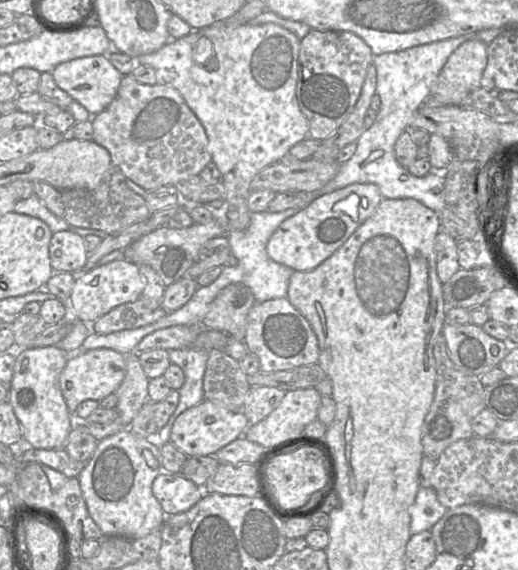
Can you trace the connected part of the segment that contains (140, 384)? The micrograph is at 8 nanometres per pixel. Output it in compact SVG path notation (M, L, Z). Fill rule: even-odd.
M138 353L126 356L126 375L116 390L118 397L118 417L110 424L88 423L91 434L101 441L106 437L130 428L142 406L150 400L148 393L149 378L139 361Z

